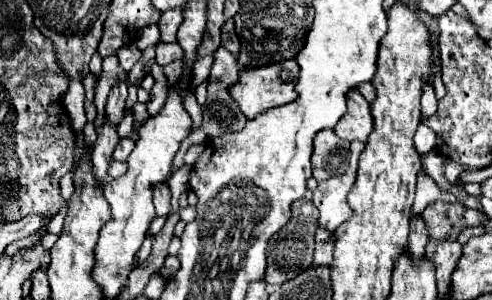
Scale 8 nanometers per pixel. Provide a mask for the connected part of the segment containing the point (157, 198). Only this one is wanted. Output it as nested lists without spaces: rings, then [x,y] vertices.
[[[155,191],[153,193],[153,205],[157,217],[163,217],[171,211],[171,191]]]

